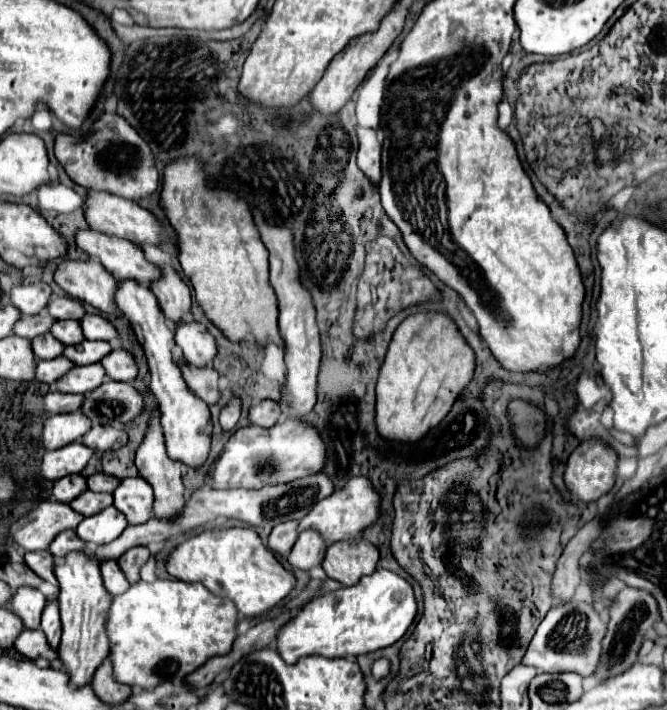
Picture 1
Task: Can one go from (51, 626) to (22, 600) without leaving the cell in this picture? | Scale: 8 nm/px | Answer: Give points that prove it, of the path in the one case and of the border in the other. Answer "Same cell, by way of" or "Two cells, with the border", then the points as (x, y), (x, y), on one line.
Two cells, with the border (40, 628), (40, 618), (42, 617), (43, 609), (46, 607), (46, 604), (48, 602)

